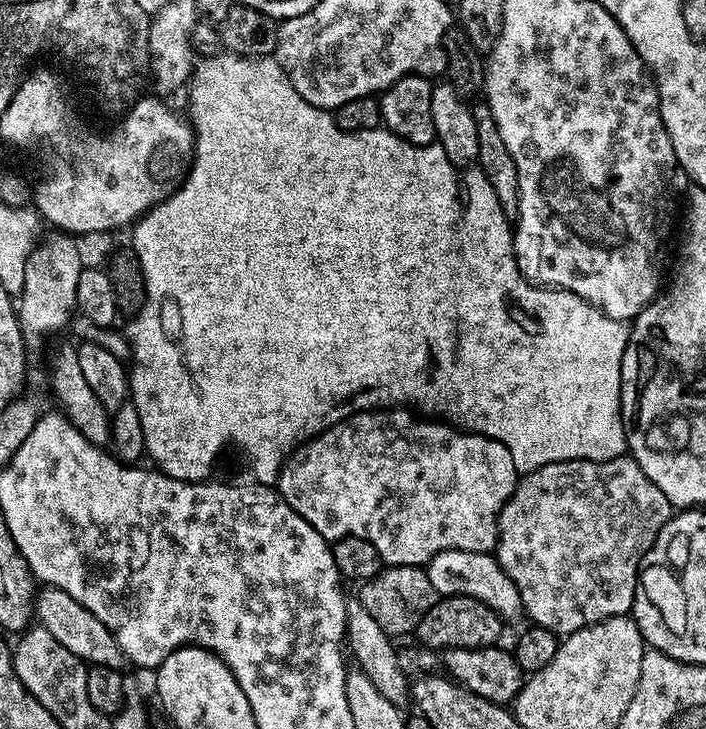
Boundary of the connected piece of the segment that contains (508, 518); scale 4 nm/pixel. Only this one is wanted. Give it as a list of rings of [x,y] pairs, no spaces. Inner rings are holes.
[[[625,454],[613,460],[563,460],[542,466],[533,472],[523,473],[517,479],[516,488],[512,496],[502,506],[500,516],[496,520],[496,546],[494,557],[500,564],[500,569],[514,582],[514,586],[520,595],[520,606],[523,615],[529,616],[531,623],[537,628],[545,628],[559,634],[568,636],[572,632],[582,630],[591,624],[597,624],[603,620],[609,620],[611,616],[628,616],[632,611],[632,603],[636,597],[636,578],[640,575],[640,563],[650,550],[654,538],[666,526],[670,515],[668,499],[642,474],[638,462],[631,455]]]

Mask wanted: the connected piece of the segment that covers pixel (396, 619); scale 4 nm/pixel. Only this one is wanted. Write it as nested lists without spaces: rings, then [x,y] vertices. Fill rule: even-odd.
[[[398,564],[385,567],[373,580],[363,581],[359,585],[358,599],[367,613],[378,622],[382,630],[391,638],[415,633],[422,622],[426,610],[434,606],[438,594],[430,586],[430,578],[423,567],[410,564]]]

